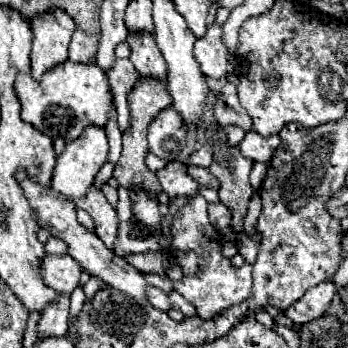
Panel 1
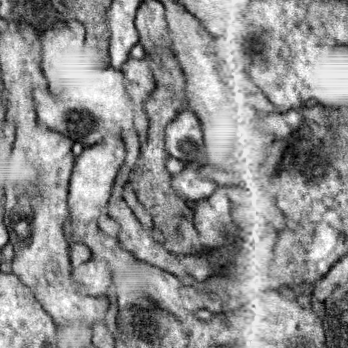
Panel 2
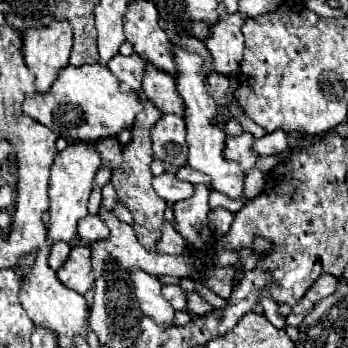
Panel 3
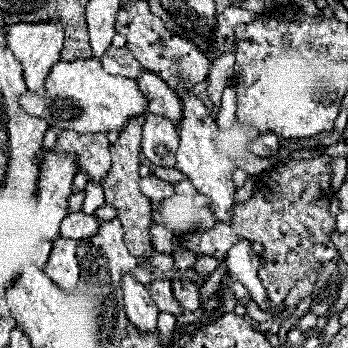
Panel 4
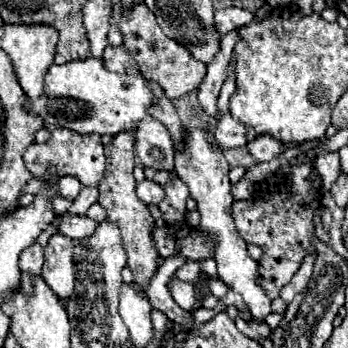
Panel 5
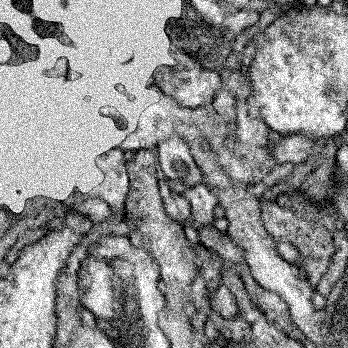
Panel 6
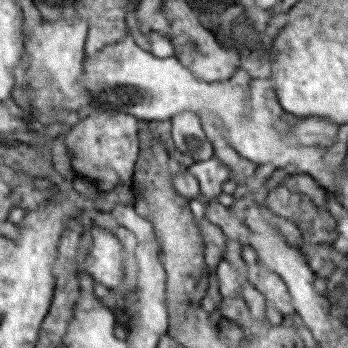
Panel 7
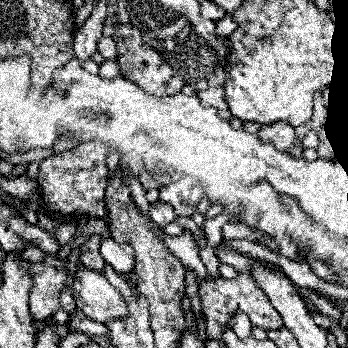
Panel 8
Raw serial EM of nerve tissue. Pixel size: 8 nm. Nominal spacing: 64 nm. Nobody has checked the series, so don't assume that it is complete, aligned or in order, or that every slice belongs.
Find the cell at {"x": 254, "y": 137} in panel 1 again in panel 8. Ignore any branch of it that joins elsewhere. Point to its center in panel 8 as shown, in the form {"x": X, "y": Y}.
{"x": 283, "y": 135}

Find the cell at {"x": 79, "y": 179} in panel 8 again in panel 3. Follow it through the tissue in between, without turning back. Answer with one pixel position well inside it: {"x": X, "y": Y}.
{"x": 112, "y": 151}

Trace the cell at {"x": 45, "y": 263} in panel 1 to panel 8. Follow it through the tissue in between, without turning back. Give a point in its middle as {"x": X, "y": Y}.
{"x": 95, "y": 297}

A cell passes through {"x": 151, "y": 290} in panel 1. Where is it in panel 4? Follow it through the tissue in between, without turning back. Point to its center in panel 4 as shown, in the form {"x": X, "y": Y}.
{"x": 161, "y": 292}

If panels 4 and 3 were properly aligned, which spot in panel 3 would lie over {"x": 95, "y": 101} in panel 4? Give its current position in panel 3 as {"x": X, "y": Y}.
{"x": 106, "y": 107}

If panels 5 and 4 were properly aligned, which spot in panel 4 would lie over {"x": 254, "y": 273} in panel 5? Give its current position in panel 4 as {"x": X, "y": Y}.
{"x": 261, "y": 272}

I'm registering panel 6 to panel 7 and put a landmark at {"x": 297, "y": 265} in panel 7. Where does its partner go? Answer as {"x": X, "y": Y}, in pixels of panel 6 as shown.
{"x": 296, "y": 282}

